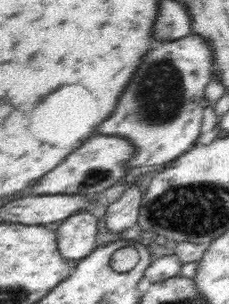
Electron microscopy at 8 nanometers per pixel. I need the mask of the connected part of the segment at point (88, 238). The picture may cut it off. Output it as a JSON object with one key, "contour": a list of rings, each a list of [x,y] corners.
{"contour":[[[88,212],[64,220],[55,232],[57,246],[67,260],[80,261],[100,247],[98,219]]]}

